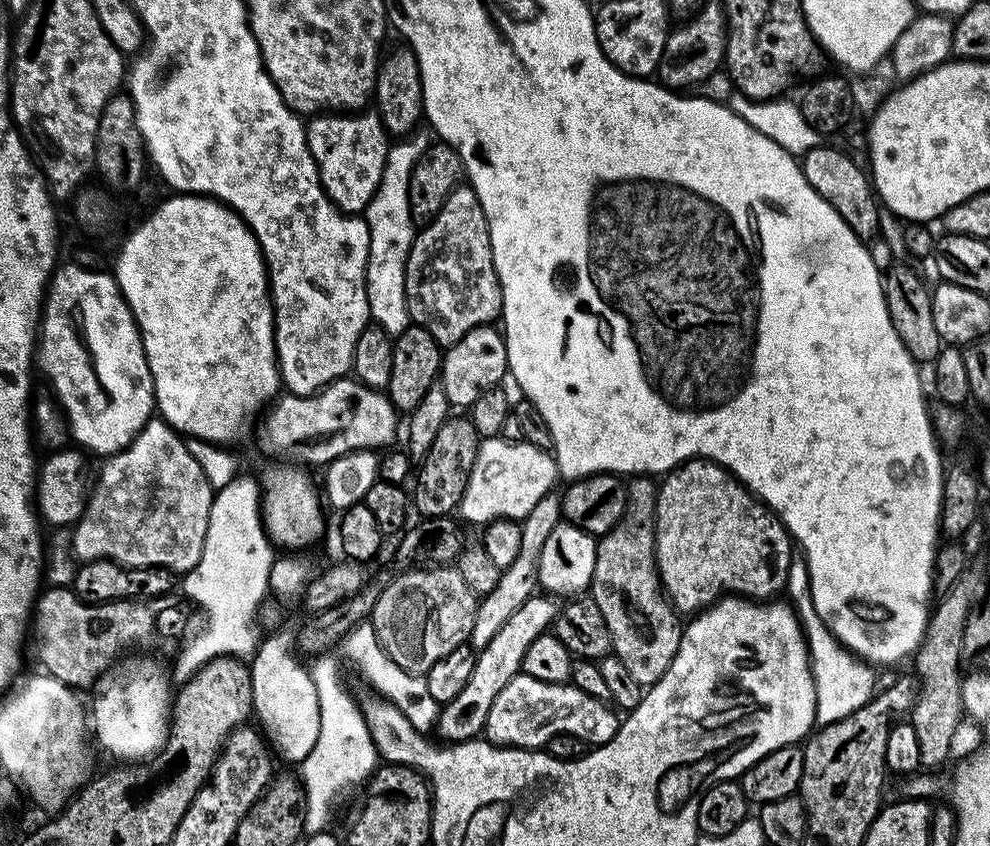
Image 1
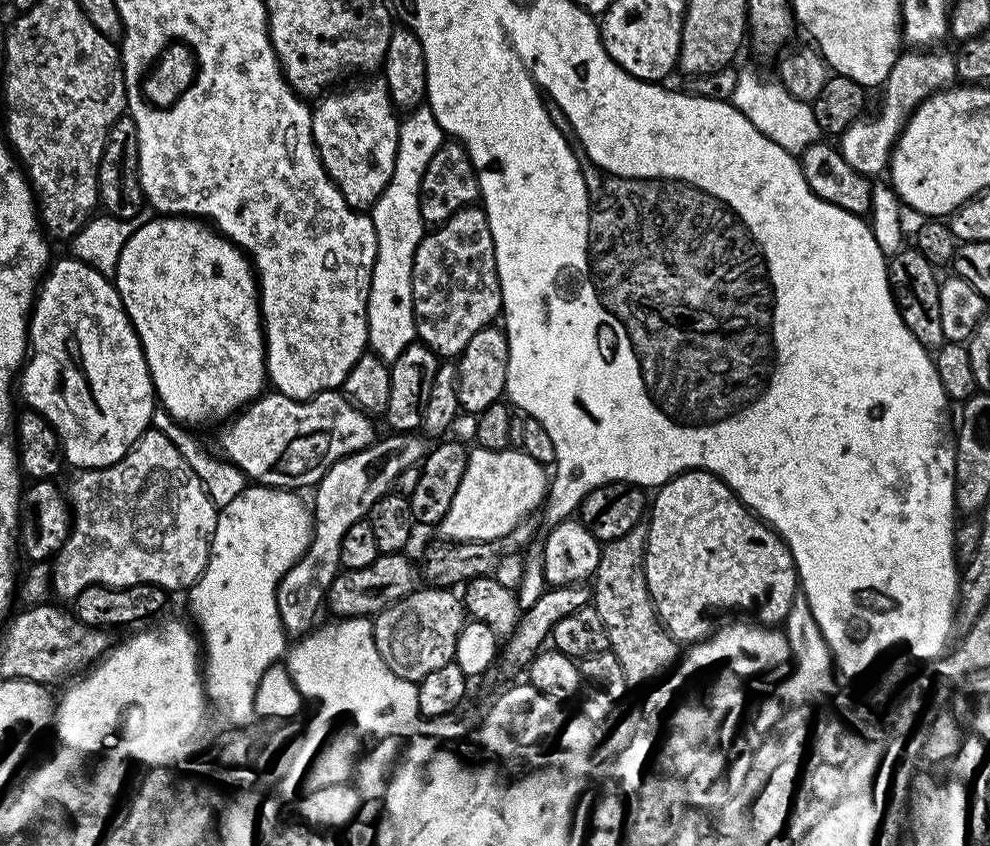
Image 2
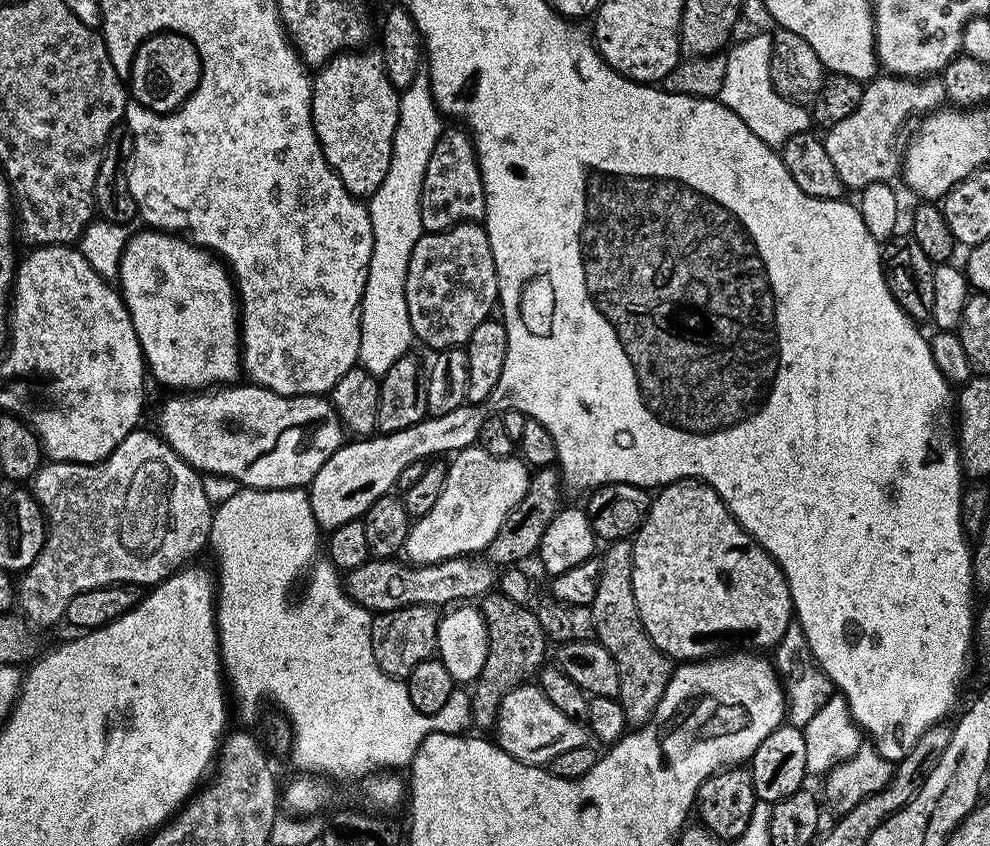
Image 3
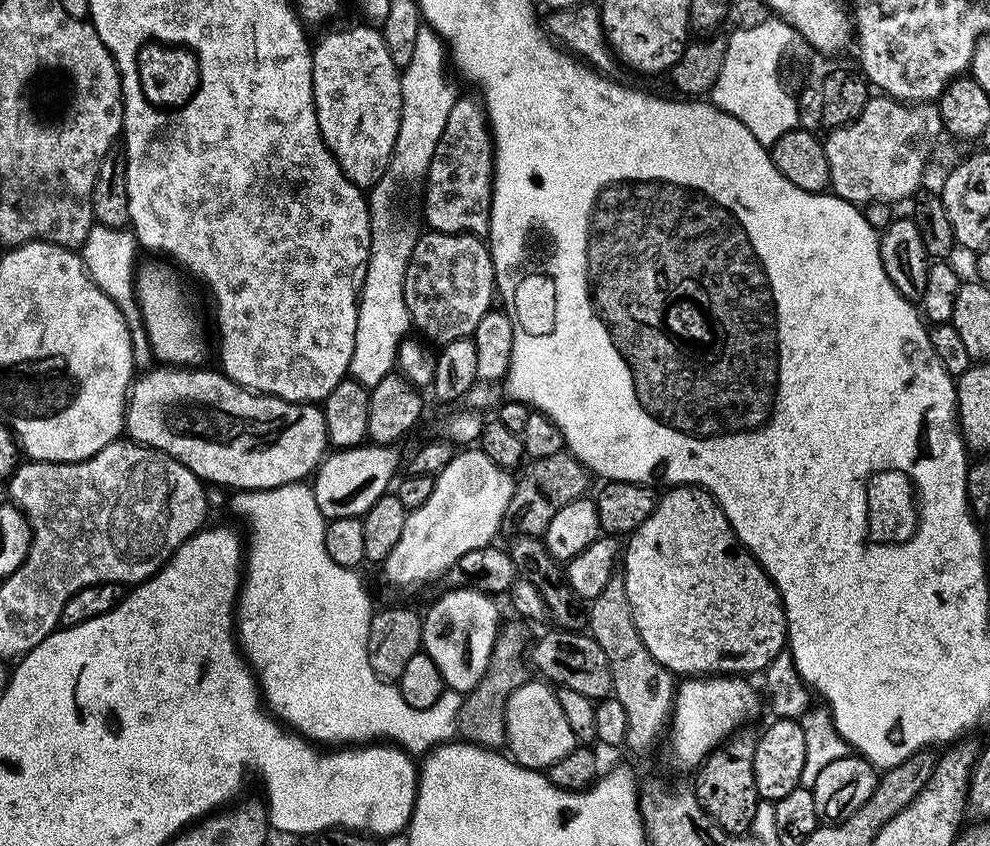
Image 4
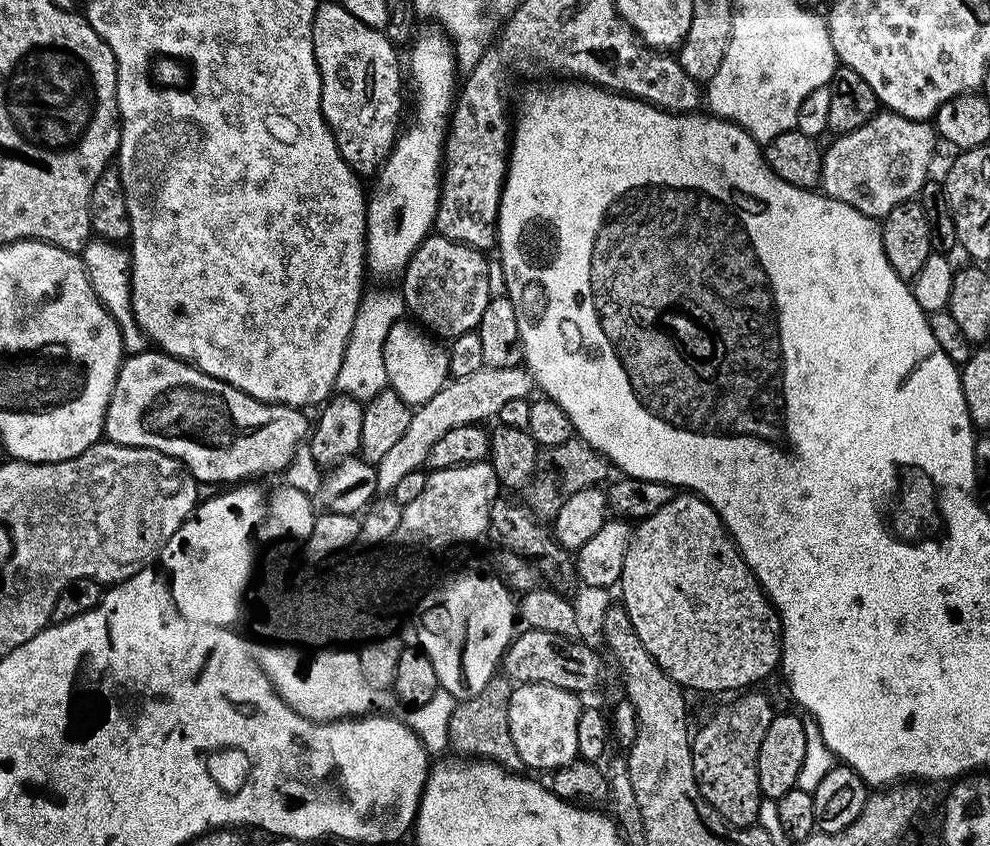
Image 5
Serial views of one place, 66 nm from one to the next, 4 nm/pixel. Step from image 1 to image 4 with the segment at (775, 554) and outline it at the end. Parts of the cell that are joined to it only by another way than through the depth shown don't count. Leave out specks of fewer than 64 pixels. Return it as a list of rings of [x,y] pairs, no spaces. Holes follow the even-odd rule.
[[[672,486],[667,489],[668,492],[662,495],[656,501],[656,507],[627,537],[626,543],[622,548],[622,579],[626,598],[630,602],[630,610],[634,618],[634,626],[646,642],[646,650],[654,654],[654,658],[663,668],[680,678],[716,678],[726,676],[747,677],[747,672],[763,673],[766,668],[774,662],[780,652],[785,651],[788,643],[788,619],[784,613],[784,603],[780,597],[780,592],[774,586],[774,582],[766,574],[766,570],[757,560],[752,557],[752,553],[745,548],[744,543],[736,536],[736,531],[730,526],[726,514],[720,509],[714,497],[707,490],[699,486]]]

